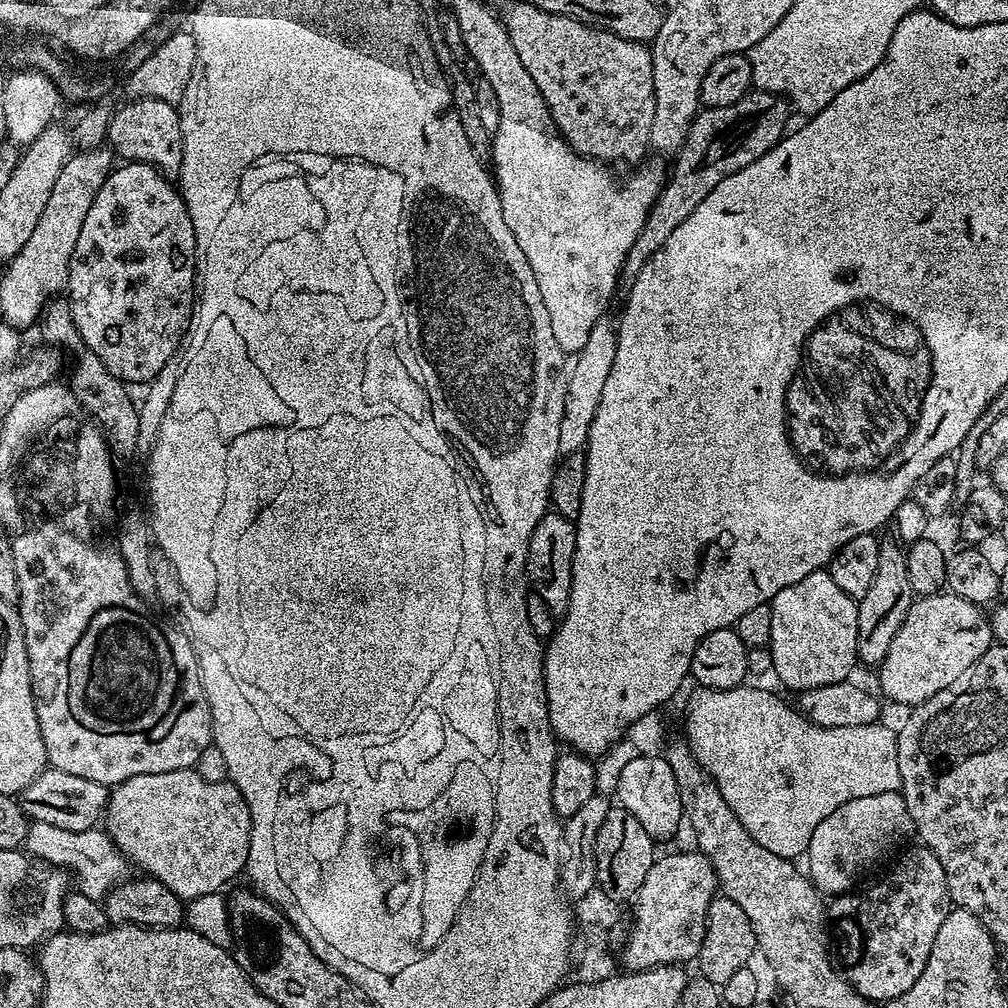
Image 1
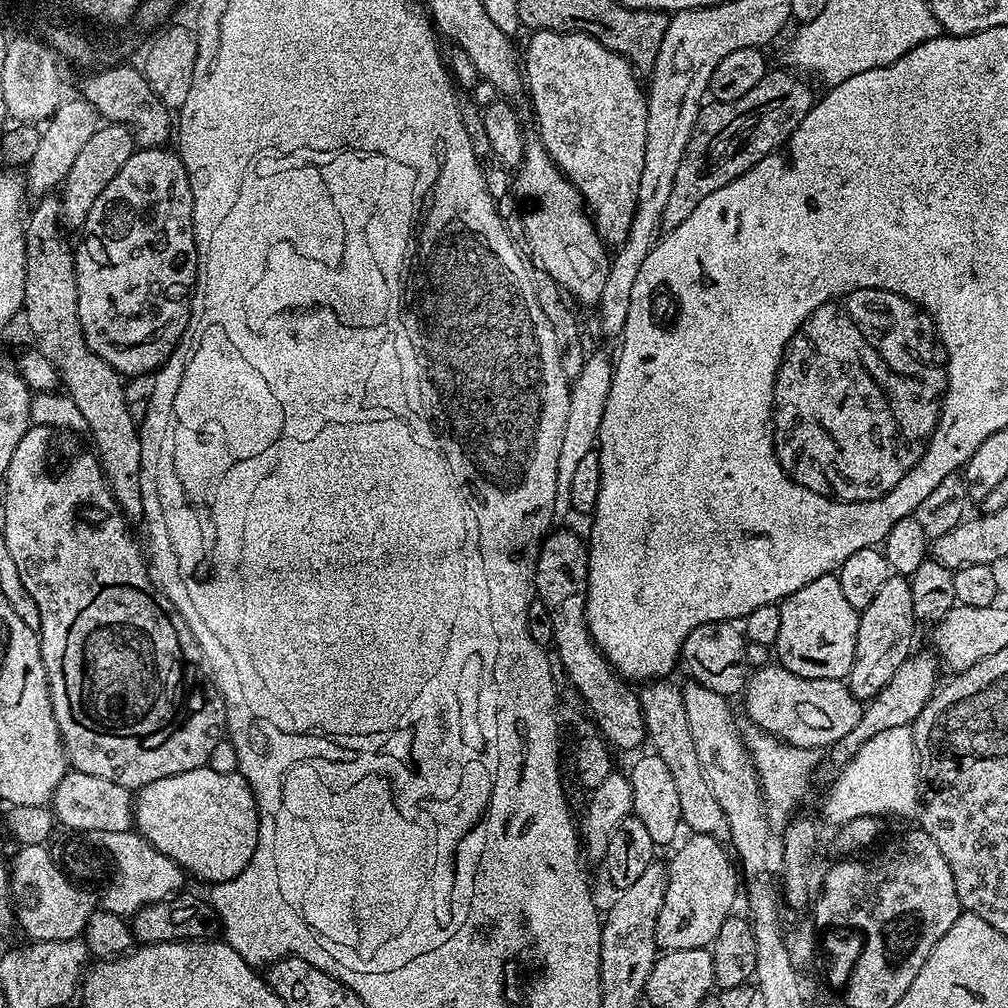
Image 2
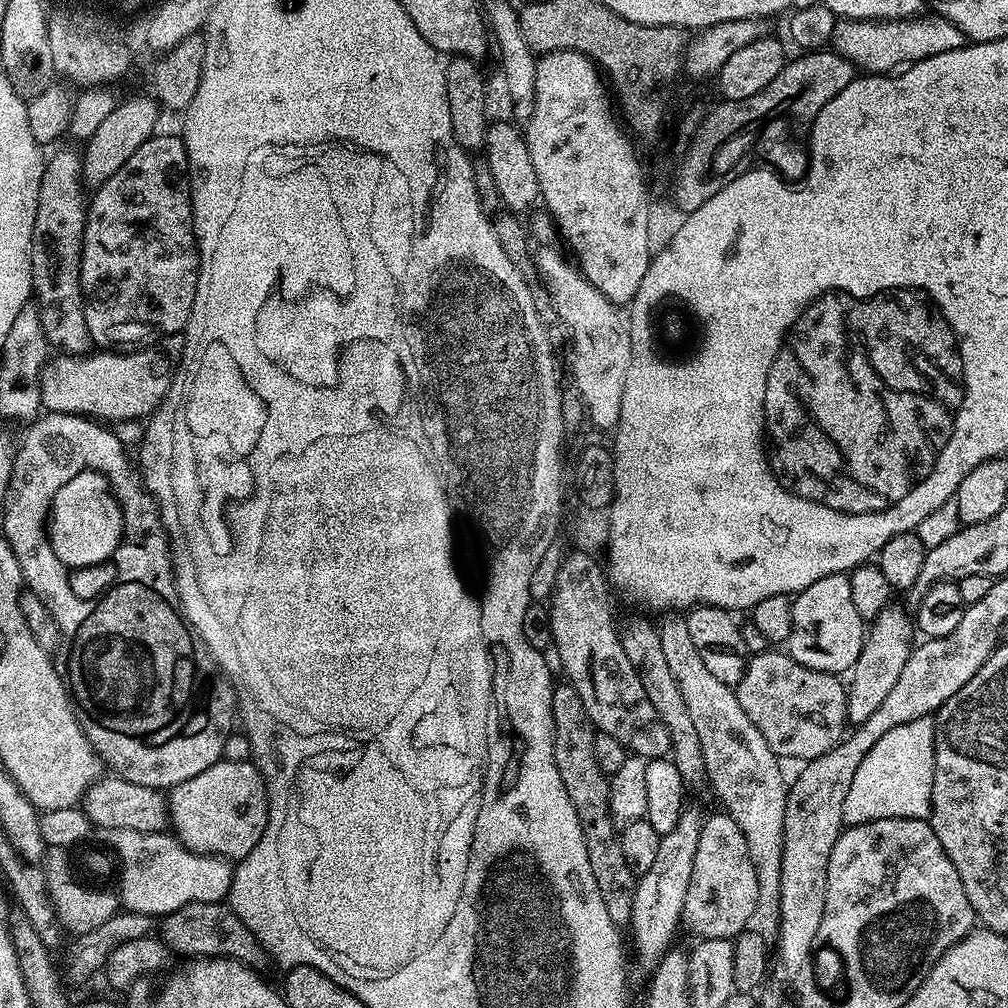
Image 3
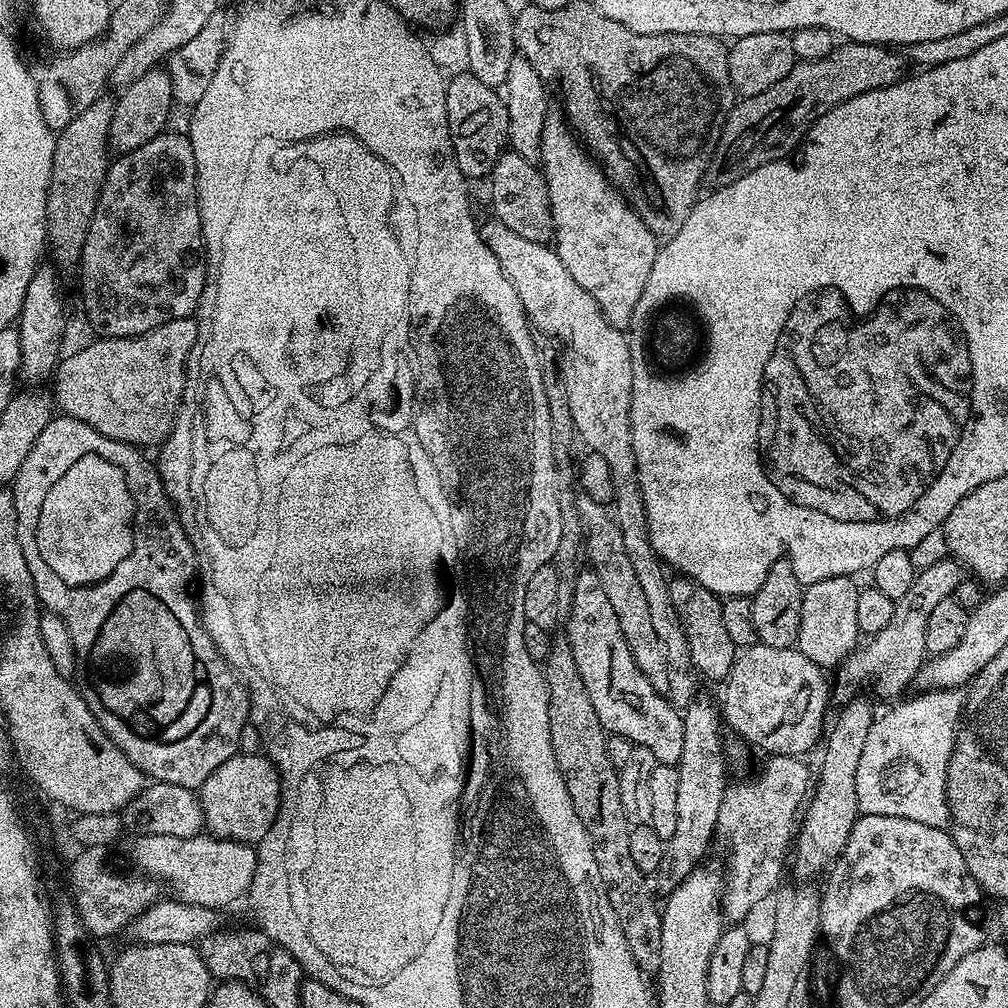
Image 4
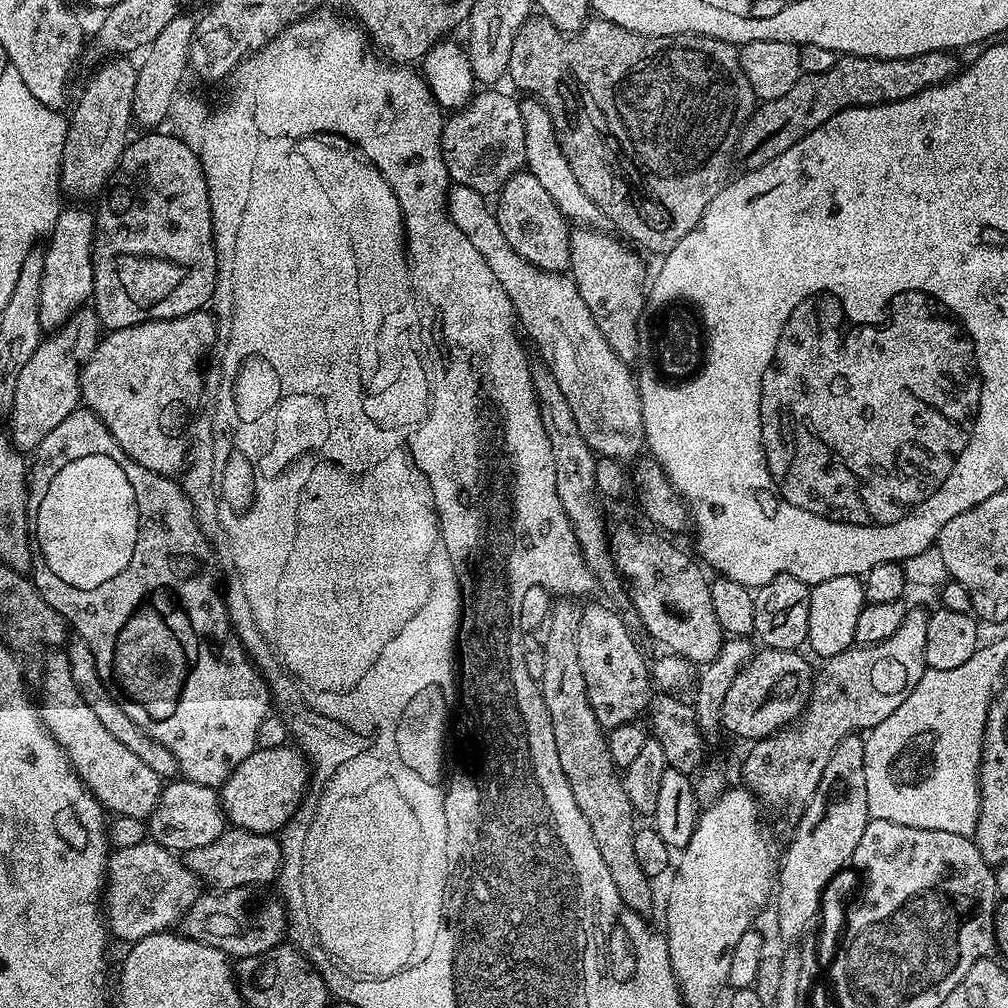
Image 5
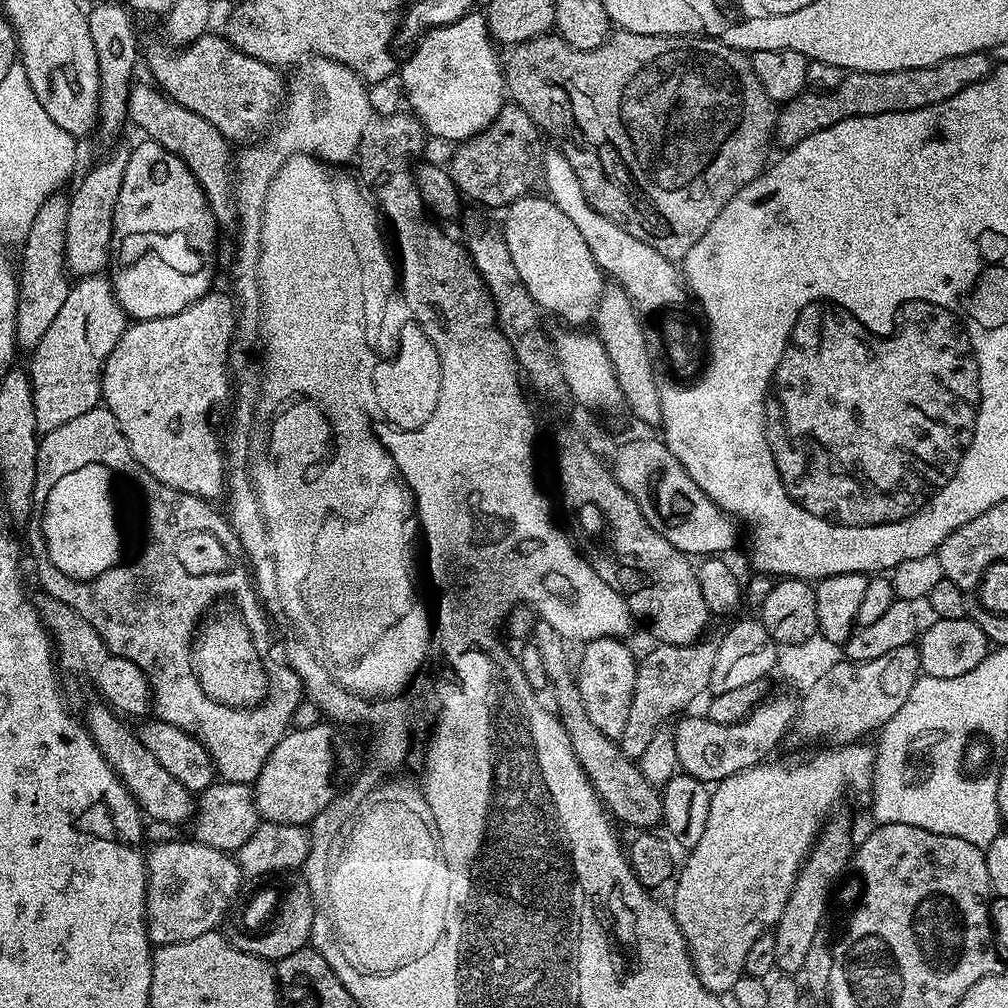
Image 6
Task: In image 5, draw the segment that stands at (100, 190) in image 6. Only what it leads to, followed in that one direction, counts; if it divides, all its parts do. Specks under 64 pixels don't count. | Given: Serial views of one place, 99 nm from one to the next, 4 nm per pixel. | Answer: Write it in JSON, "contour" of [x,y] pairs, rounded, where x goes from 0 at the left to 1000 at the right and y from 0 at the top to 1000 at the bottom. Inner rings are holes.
{"contour":[[[67,204],[61,205],[58,212],[58,220],[54,220],[52,229],[48,231],[46,235],[46,241],[48,246],[43,247],[44,252],[44,268],[42,270],[42,296],[38,296],[38,315],[40,316],[41,326],[55,327],[61,325],[69,314],[74,312],[79,306],[84,305],[91,297],[91,285],[93,284],[93,264],[91,263],[91,245],[93,244],[93,232],[95,231],[95,216],[90,209],[86,210],[86,205],[83,204],[71,204],[75,206],[67,206]]]}

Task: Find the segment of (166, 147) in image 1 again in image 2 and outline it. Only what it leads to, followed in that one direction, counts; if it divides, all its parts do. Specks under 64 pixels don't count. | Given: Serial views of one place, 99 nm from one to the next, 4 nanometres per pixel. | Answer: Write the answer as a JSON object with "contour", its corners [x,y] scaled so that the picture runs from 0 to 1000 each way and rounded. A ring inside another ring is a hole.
{"contour":[[[122,63],[114,67],[101,67],[84,74],[79,83],[78,94],[95,107],[96,116],[102,117],[108,123],[126,123],[131,128],[131,137],[139,147],[162,147],[168,141],[167,134],[173,131],[173,115],[169,108],[153,93],[149,81],[144,77],[138,66],[130,67],[130,63]]]}

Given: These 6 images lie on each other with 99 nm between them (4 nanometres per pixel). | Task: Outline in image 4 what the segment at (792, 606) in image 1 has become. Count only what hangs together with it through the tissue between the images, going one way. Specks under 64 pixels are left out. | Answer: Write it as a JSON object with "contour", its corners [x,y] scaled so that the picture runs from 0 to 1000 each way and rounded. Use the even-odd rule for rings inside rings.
{"contour":[[[828,571],[799,582],[796,593],[796,621],[792,621],[789,642],[813,664],[828,664],[851,642],[855,628],[851,625],[853,583],[849,577],[844,571]]]}

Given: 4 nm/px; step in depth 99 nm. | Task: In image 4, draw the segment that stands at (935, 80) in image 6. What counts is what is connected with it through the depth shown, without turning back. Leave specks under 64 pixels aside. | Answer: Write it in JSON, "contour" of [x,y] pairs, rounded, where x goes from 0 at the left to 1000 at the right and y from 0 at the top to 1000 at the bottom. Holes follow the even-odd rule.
{"contour":[[[834,43],[819,58],[796,60],[787,65],[784,73],[776,77],[764,89],[751,95],[737,96],[722,115],[720,125],[714,134],[710,151],[702,163],[701,182],[707,188],[718,187],[730,180],[732,175],[762,162],[767,154],[766,143],[770,139],[769,154],[782,157],[795,146],[806,123],[815,113],[827,109],[835,101],[863,89],[890,83],[898,74],[899,60],[889,50],[882,50],[872,44]],[[770,119],[770,127],[765,123]],[[766,151],[766,152],[765,152]]]}

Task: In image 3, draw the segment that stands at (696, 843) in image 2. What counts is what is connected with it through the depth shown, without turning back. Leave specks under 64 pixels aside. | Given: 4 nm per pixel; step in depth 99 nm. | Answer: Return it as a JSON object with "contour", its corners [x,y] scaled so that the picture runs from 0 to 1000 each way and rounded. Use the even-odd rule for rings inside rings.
{"contour":[[[710,804],[707,810],[703,809],[698,814],[696,819],[696,827],[692,827],[692,841],[688,843],[688,861],[685,863],[685,879],[681,883],[681,893],[679,895],[679,906],[677,913],[680,918],[684,917],[687,920],[687,925],[690,928],[690,931],[697,931],[699,933],[726,933],[734,928],[743,920],[746,908],[750,902],[750,895],[752,893],[752,871],[750,870],[750,864],[746,858],[746,852],[742,846],[742,840],[740,839],[740,831],[736,827],[736,823],[732,823],[732,815],[728,815],[728,812],[722,809],[717,804]]]}

